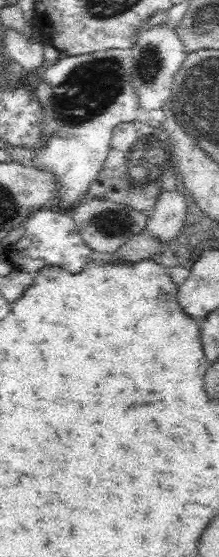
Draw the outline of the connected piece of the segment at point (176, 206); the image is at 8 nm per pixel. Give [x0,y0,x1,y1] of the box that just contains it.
[146,186,188,242]

